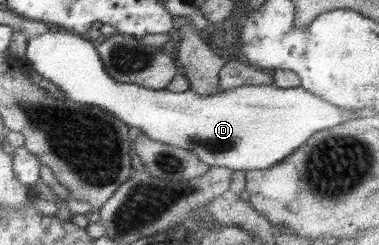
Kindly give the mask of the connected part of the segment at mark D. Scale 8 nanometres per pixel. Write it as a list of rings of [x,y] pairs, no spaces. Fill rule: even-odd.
[[[49,29],[39,36],[33,36],[26,41],[26,60],[31,73],[37,81],[50,81],[57,86],[65,97],[77,103],[95,105],[114,115],[119,121],[129,127],[137,127],[154,142],[161,142],[174,148],[192,151],[208,166],[226,167],[233,171],[267,170],[287,155],[293,149],[301,147],[311,135],[323,129],[331,129],[347,119],[351,119],[351,111],[339,109],[336,105],[305,91],[300,86],[293,88],[279,88],[271,85],[241,85],[235,89],[218,91],[211,95],[198,95],[187,90],[173,93],[165,89],[153,91],[133,84],[123,84],[113,81],[103,71],[103,64],[97,55],[95,47],[69,33],[59,33]]]

